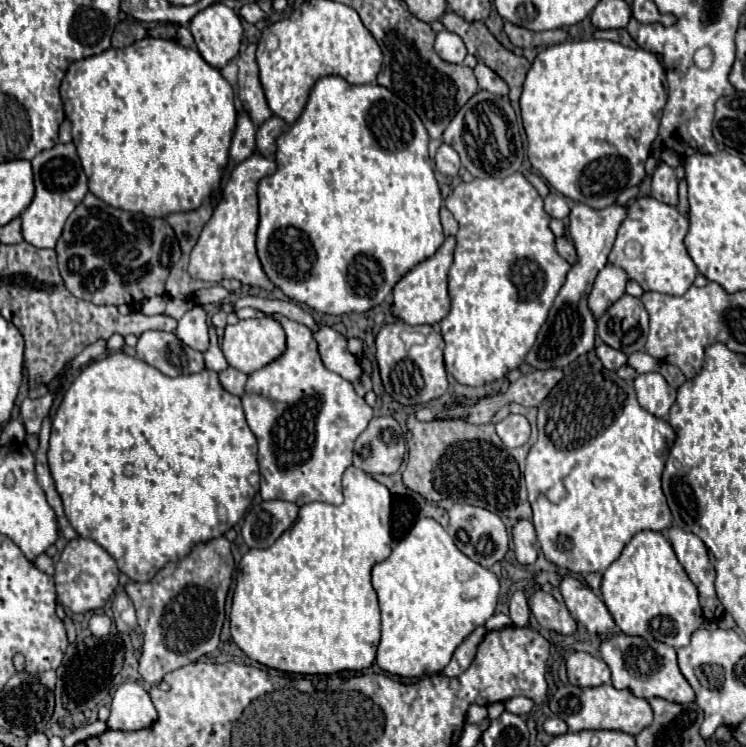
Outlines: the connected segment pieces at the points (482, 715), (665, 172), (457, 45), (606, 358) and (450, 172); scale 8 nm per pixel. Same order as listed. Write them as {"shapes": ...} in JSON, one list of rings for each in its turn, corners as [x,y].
{"shapes":[[[[472,705],[472,707],[468,709],[466,721],[468,721],[468,723],[480,723],[480,721],[484,721],[486,717],[488,717],[488,711],[486,711],[486,707],[480,707],[480,705]]],[[[660,163],[652,175],[652,197],[674,207],[678,205],[678,179],[666,163]]],[[[440,31],[436,35],[436,53],[440,55],[440,59],[448,61],[448,63],[462,63],[466,57],[466,47],[464,41],[452,33],[452,31]]],[[[608,345],[596,347],[596,355],[600,357],[603,367],[610,371],[618,371],[628,361],[628,357],[624,353],[620,353],[620,351],[616,351],[616,349],[608,347]]],[[[442,143],[438,153],[436,153],[436,169],[442,175],[446,175],[446,177],[456,177],[458,171],[460,171],[460,157],[458,157],[458,153],[446,143]]]]}

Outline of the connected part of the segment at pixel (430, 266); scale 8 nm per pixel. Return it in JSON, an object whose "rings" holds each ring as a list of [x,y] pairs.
{"rings":[[[446,237],[442,247],[416,267],[412,267],[392,289],[394,301],[392,301],[392,315],[408,325],[436,325],[442,321],[450,311],[450,297],[448,297],[448,267],[452,265],[452,253],[456,247],[454,237]]]}

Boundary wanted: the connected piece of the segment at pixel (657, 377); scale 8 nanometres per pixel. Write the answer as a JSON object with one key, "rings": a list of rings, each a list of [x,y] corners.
{"rings":[[[660,373],[638,375],[634,379],[634,389],[636,389],[640,405],[648,413],[660,419],[668,419],[668,411],[672,403],[676,401],[676,389],[670,387]]]}

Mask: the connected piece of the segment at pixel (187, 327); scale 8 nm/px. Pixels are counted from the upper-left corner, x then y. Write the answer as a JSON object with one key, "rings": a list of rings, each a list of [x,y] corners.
{"rings":[[[192,307],[178,321],[176,337],[188,347],[198,349],[202,353],[208,349],[208,325],[206,325],[206,313],[202,307]]]}

